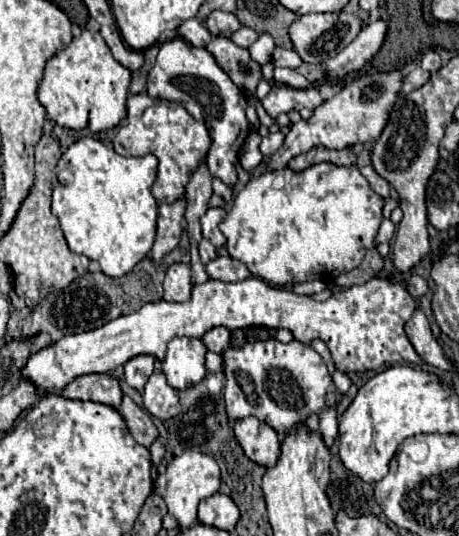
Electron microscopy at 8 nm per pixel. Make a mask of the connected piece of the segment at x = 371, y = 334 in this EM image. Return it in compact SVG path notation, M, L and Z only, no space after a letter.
M248 277L244 281L238 283L224 283L224 281L206 281L202 285L194 285L192 289L192 297L184 303L168 303L168 301L156 301L156 303L146 303L140 311L134 311L130 315L122 315L118 319L112 319L108 323L104 323L102 327L84 331L84 333L74 333L74 335L66 335L58 341L54 341L52 345L40 349L38 353L30 355L26 365L22 367L22 377L30 379L34 383L36 389L44 389L46 393L52 391L62 391L70 381L74 381L80 375L88 375L88 373L108 373L120 365L124 365L126 361L130 361L132 357L138 355L156 355L158 361L164 359L166 355L166 347L170 343L172 337L176 335L184 335L184 337L202 337L206 331L214 329L214 327L228 327L228 329L242 329L242 327L252 327L252 325L262 325L262 327L270 327L270 329L290 329L294 339L298 339L300 343L310 343L312 339L322 339L326 341L334 365L340 371L346 373L354 373L354 371L382 371L384 365L396 365L396 363L422 363L422 359L416 355L412 343L408 341L406 333L404 333L404 325L406 319L412 317L412 313L416 311L416 303L412 299L412 295L406 291L406 287L392 283L388 279L370 279L364 285L354 285L346 291L334 293L330 299L326 301L314 301L308 295L296 295L294 291L276 287L276 285L268 285L264 279L258 277Z

